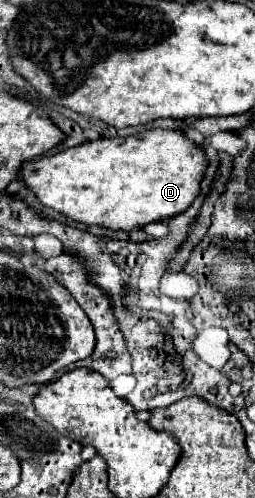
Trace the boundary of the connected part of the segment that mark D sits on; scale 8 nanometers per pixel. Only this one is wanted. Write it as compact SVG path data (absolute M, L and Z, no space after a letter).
M149 129L131 137L115 139L105 137L97 141L87 141L79 147L71 147L55 155L37 157L31 163L23 165L21 179L27 183L27 187L37 195L37 199L43 205L67 215L73 221L133 231L153 221L167 221L183 213L187 207L191 207L193 199L201 191L205 169L207 169L205 151L191 139L187 139L183 131Z

